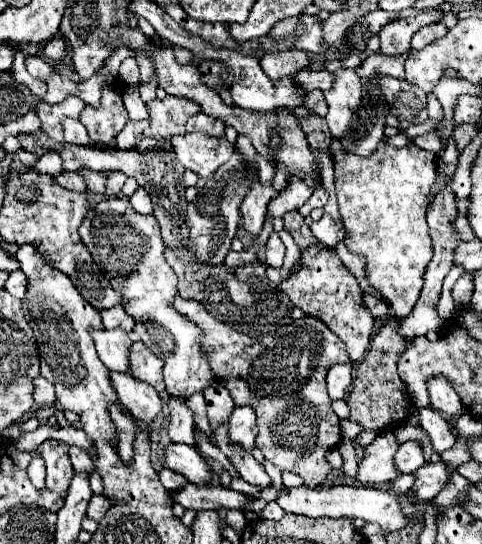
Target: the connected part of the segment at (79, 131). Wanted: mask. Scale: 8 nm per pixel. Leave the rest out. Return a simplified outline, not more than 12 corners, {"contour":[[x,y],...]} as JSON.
{"contour":[[73,118],[63,120],[65,142],[91,144],[87,128]]}

